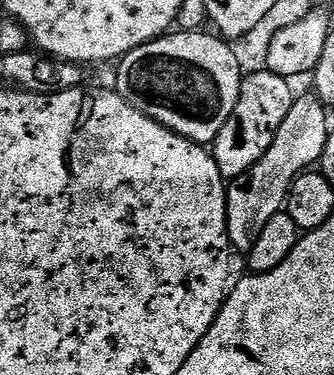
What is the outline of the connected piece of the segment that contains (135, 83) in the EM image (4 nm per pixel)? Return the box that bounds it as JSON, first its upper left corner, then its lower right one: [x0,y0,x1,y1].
[114,31,245,146]

